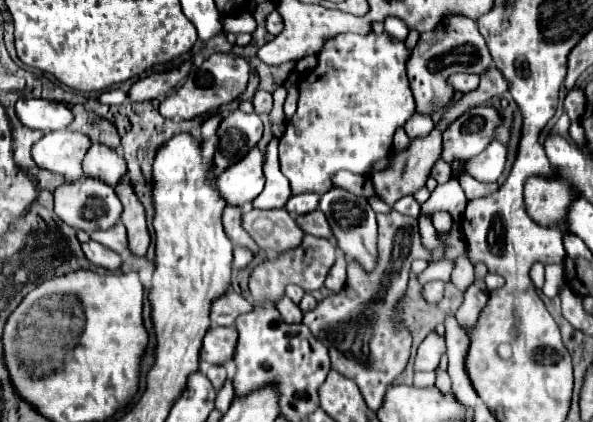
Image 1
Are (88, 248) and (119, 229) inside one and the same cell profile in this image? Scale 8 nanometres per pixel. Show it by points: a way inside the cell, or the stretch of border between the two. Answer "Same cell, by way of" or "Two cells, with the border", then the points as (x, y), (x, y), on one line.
Two cells, with the border (91, 240), (97, 241), (98, 243), (104, 245), (104, 247), (110, 248), (112, 251), (115, 251), (116, 253), (119, 253), (121, 256), (123, 256)

